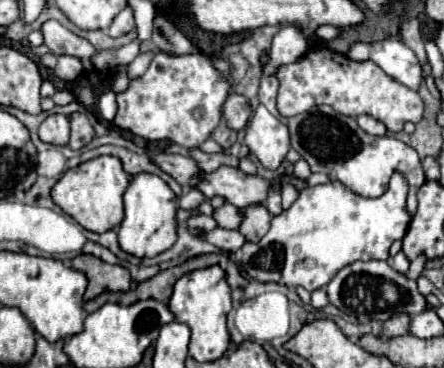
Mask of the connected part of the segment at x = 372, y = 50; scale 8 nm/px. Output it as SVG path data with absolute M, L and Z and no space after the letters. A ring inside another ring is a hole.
M387 38L383 42L355 42L351 44L347 56L351 60L371 60L375 62L387 76L393 80L417 90L421 82L421 66L413 54L401 40Z

